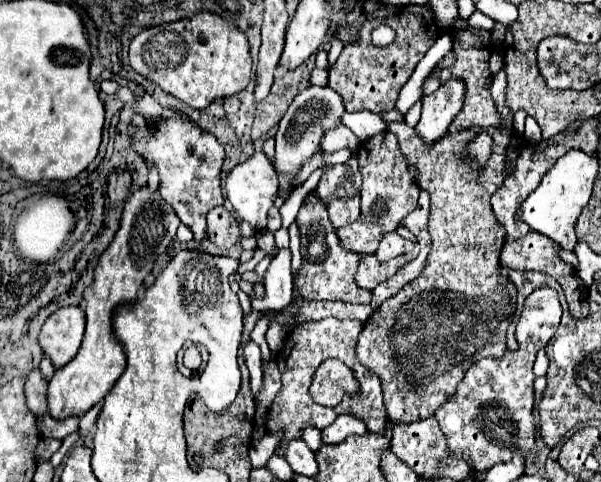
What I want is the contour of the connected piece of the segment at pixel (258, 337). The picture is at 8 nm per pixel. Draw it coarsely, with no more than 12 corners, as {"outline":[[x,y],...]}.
{"outline":[[264,312],[254,330],[252,340],[262,350],[262,360],[272,356],[266,344],[270,316]]}

